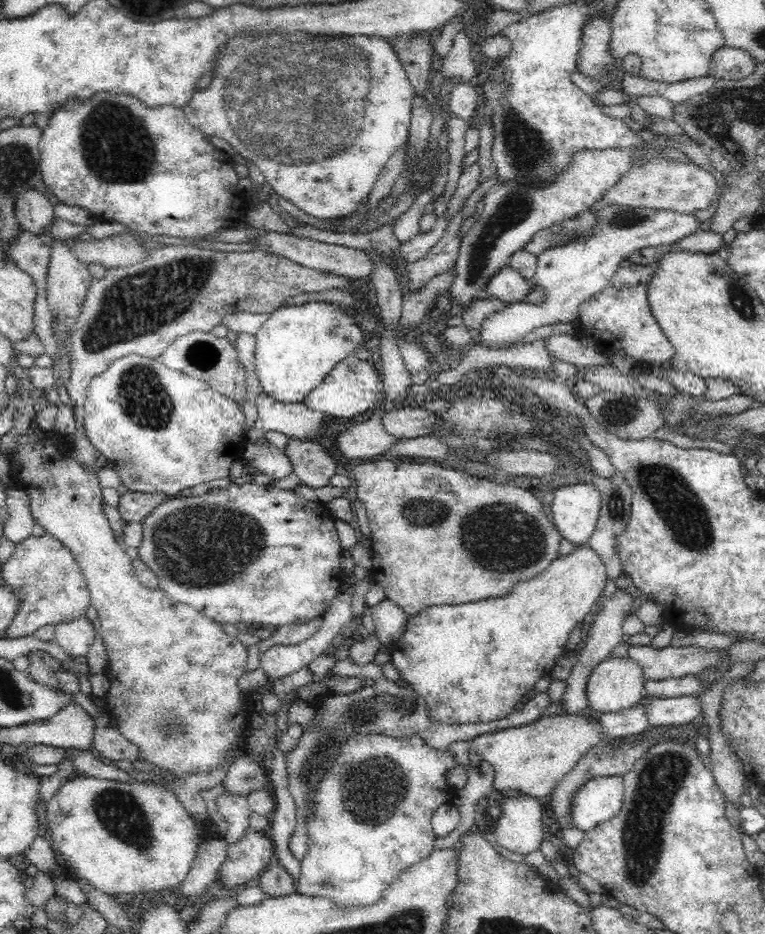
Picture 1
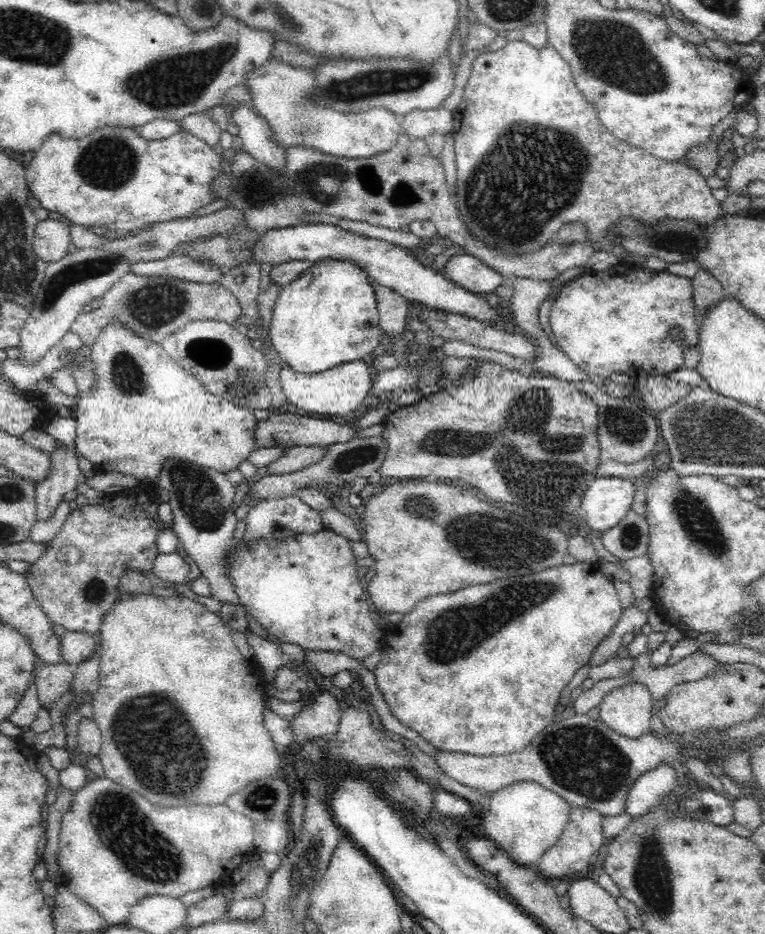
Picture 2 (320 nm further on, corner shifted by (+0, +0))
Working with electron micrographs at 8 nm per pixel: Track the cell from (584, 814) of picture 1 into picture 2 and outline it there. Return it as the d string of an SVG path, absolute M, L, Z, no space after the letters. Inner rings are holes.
M660 762L656 768L641 774L626 794L625 812L638 817L658 806L661 798L675 787L680 771L677 765Z

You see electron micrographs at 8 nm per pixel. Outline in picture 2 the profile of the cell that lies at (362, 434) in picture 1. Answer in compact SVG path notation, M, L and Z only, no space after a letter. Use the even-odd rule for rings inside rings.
M296 446L296 448L289 448L285 450L283 456L280 456L280 458L274 460L266 467L266 471L268 476L296 473L319 462L325 453L326 448L321 448L320 446L312 446L312 448Z

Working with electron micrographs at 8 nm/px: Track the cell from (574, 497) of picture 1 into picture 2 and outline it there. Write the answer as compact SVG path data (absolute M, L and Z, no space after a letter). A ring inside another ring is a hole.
M596 477L582 495L586 522L594 530L610 530L632 512L635 487L633 480Z

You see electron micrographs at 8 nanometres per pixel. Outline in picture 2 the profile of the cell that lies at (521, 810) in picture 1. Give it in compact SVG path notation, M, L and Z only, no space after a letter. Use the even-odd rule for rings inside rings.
M528 780L510 784L490 796L483 815L485 834L510 855L512 861L522 866L536 866L542 855L557 843L568 824L572 808L559 794L537 782Z

